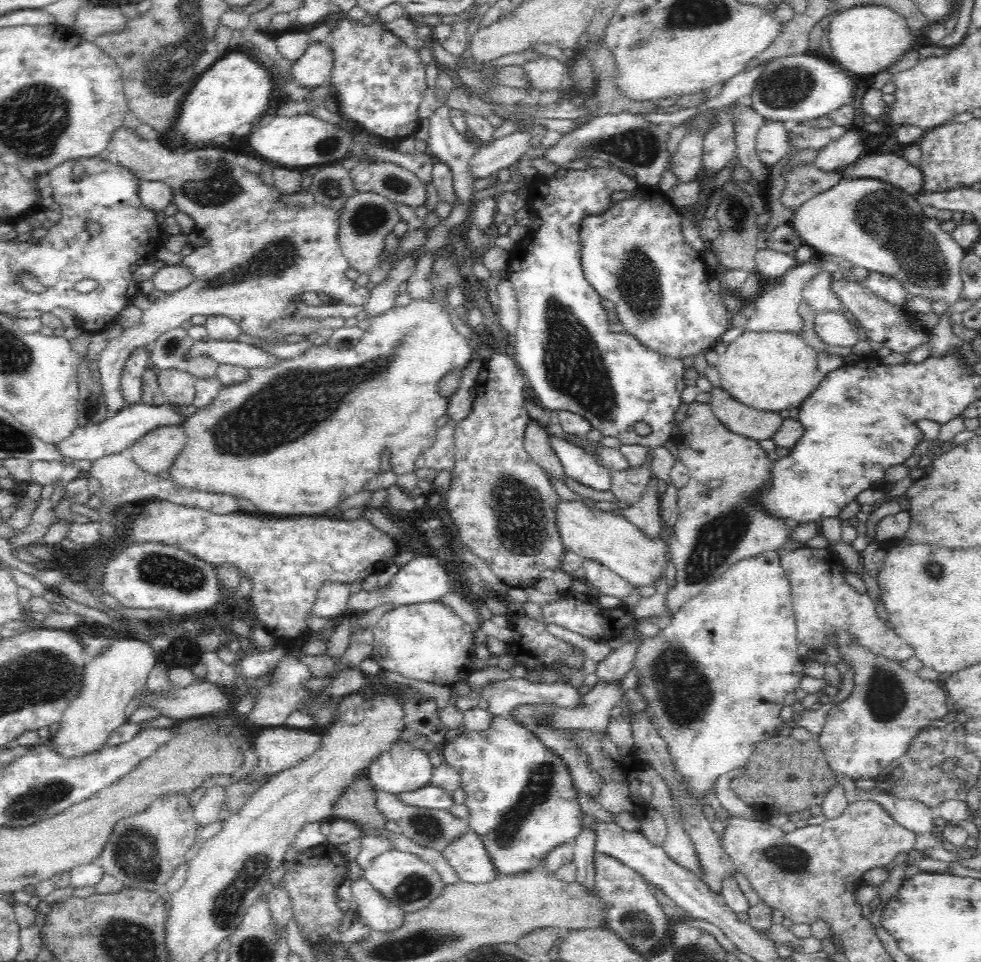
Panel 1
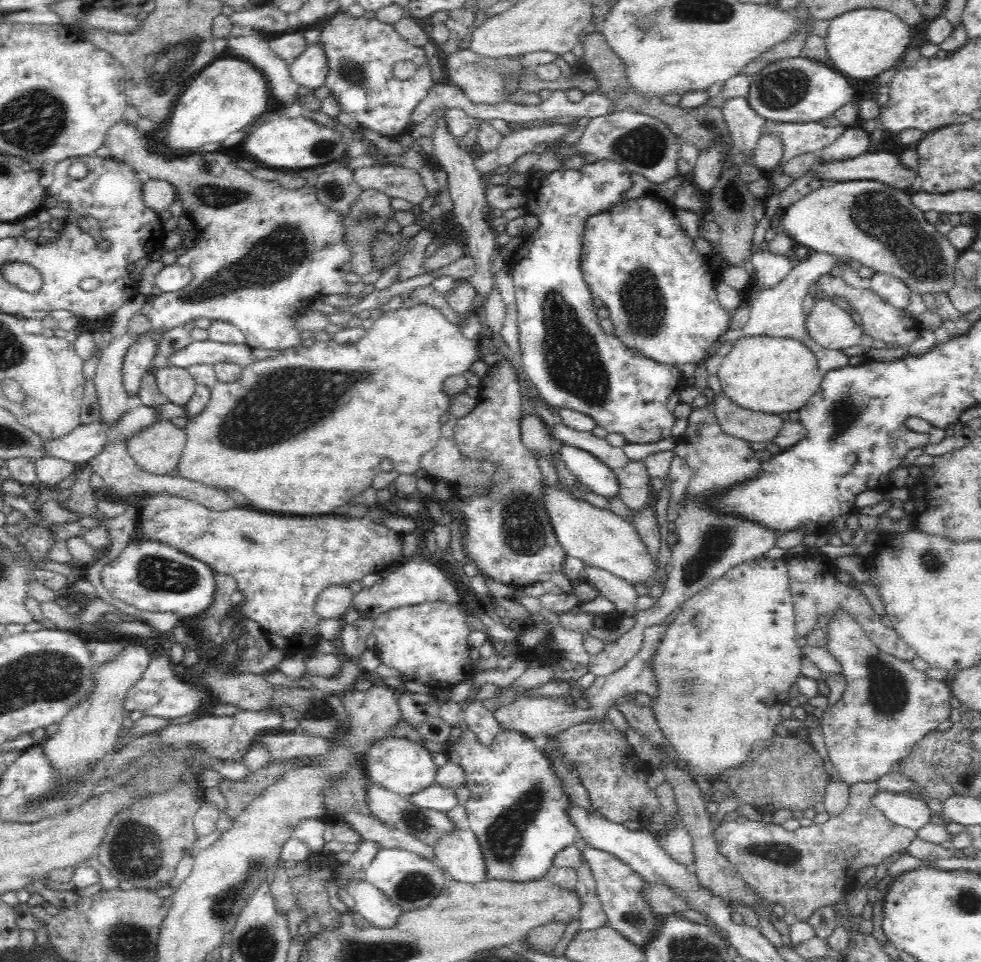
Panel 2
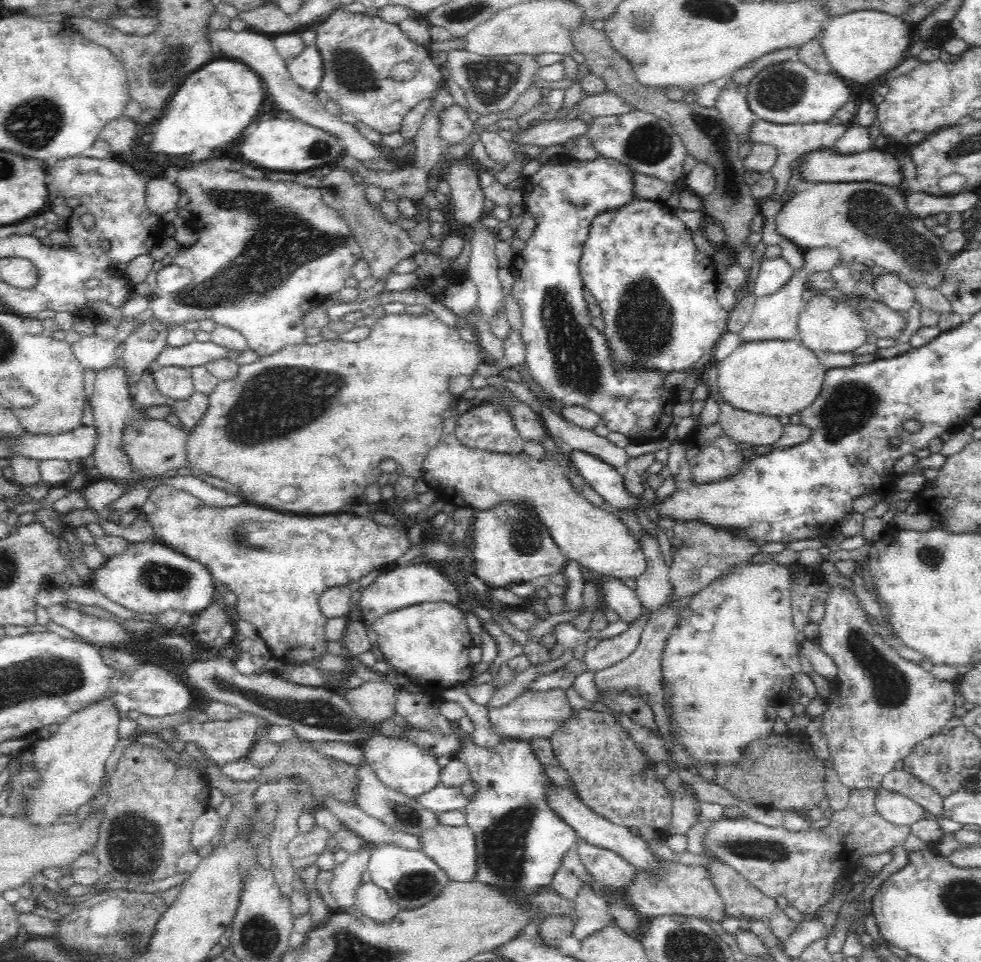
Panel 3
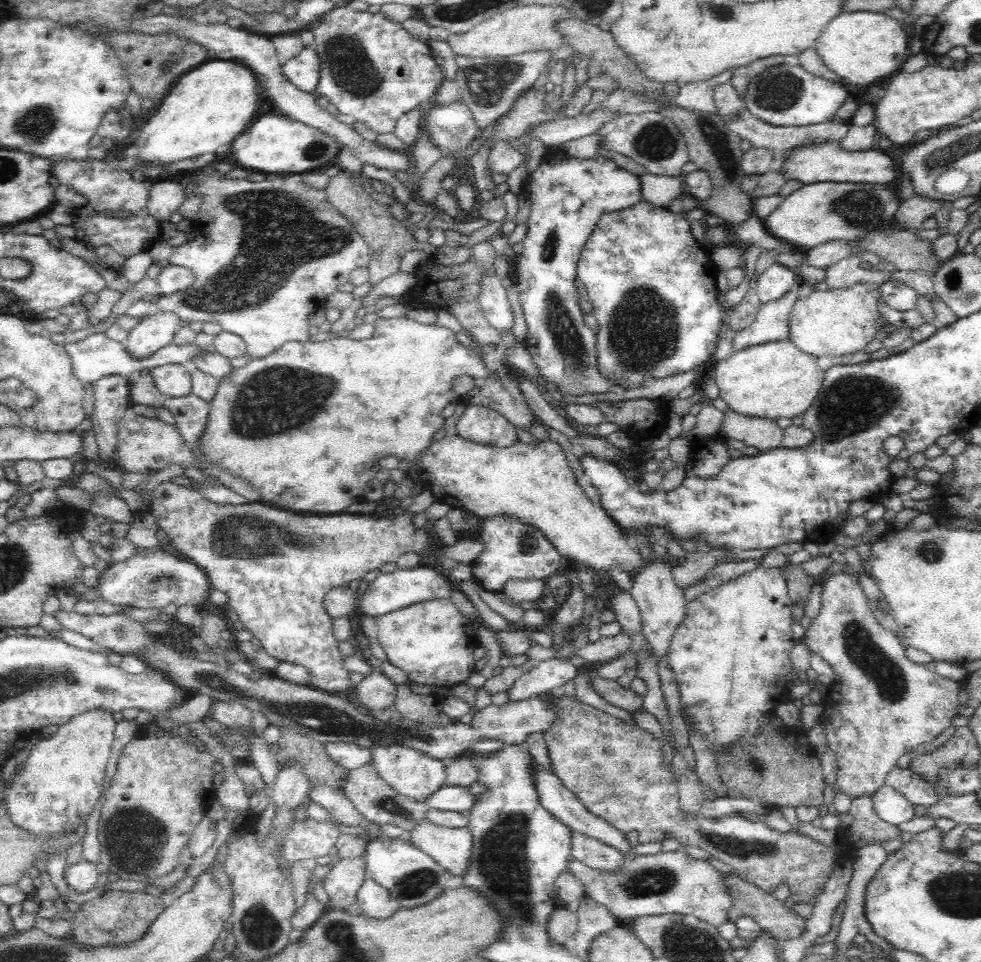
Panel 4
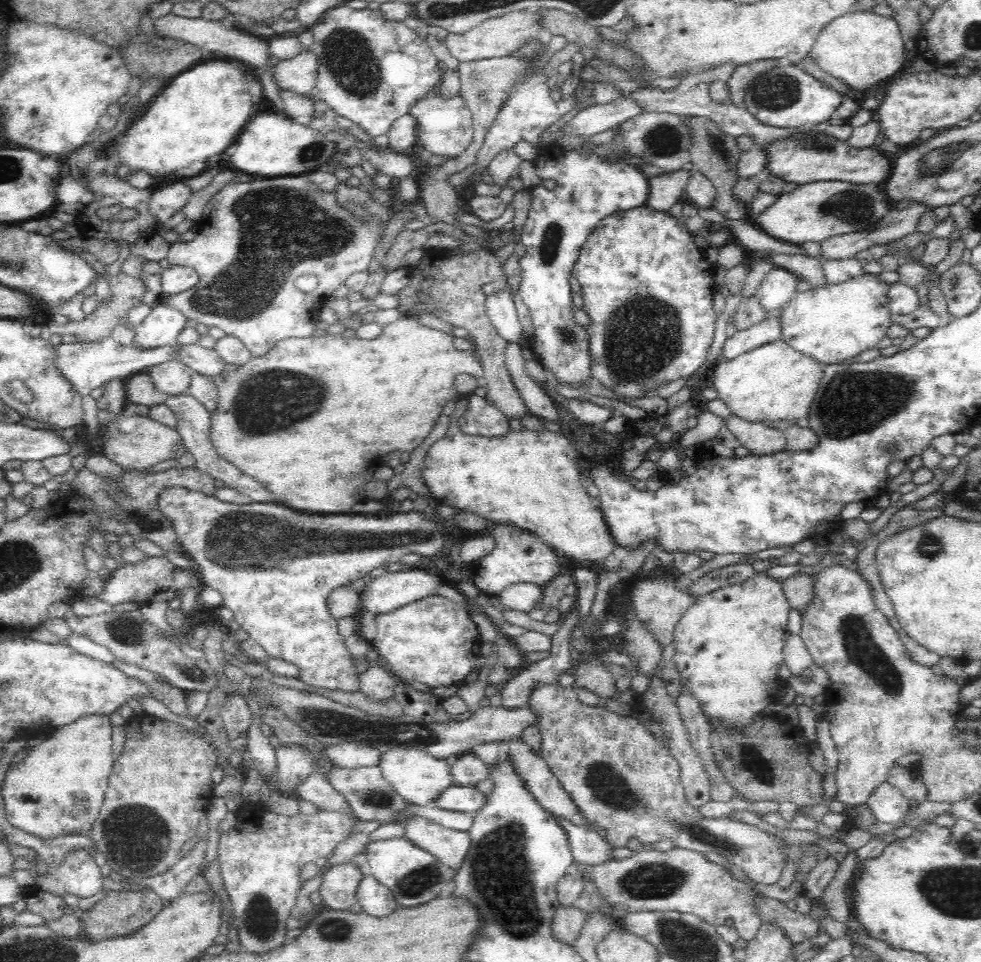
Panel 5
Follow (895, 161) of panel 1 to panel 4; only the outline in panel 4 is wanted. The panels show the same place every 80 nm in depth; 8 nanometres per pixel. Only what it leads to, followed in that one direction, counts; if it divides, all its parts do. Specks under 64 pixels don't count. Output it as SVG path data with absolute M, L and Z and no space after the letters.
M834 142L806 146L806 148L800 148L798 152L794 150L787 156L785 176L788 179L800 180L804 185L822 181L888 185L890 182L898 180L894 159L884 152L878 152L878 150L846 152L840 147L840 144Z

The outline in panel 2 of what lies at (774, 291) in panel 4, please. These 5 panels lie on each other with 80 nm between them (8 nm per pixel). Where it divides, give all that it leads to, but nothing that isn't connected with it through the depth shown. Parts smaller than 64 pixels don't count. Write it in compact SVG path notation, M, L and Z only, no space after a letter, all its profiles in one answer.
M757 250L751 258L751 263L756 268L753 280L755 291L773 288L785 278L792 270L793 262L786 255L779 255L769 250Z

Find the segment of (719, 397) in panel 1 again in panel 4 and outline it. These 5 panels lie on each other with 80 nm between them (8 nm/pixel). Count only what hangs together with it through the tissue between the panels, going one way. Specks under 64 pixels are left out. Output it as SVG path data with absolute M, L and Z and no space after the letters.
M727 406L720 431L732 440L744 442L746 446L769 451L780 447L784 423L762 416L746 416Z

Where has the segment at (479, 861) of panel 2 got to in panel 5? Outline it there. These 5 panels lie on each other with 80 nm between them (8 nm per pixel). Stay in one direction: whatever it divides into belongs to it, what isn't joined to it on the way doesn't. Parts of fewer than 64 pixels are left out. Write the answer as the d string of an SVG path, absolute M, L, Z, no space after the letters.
M418 816L407 822L405 833L408 841L429 852L444 866L452 869L454 874L464 864L471 847L469 831L444 828Z

